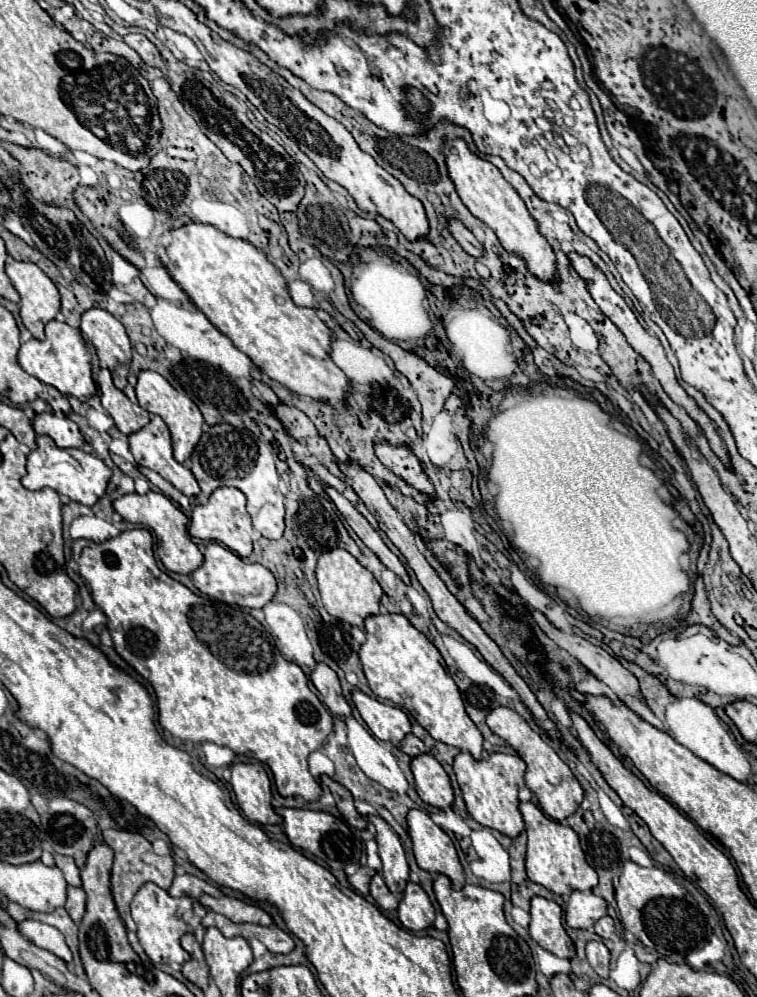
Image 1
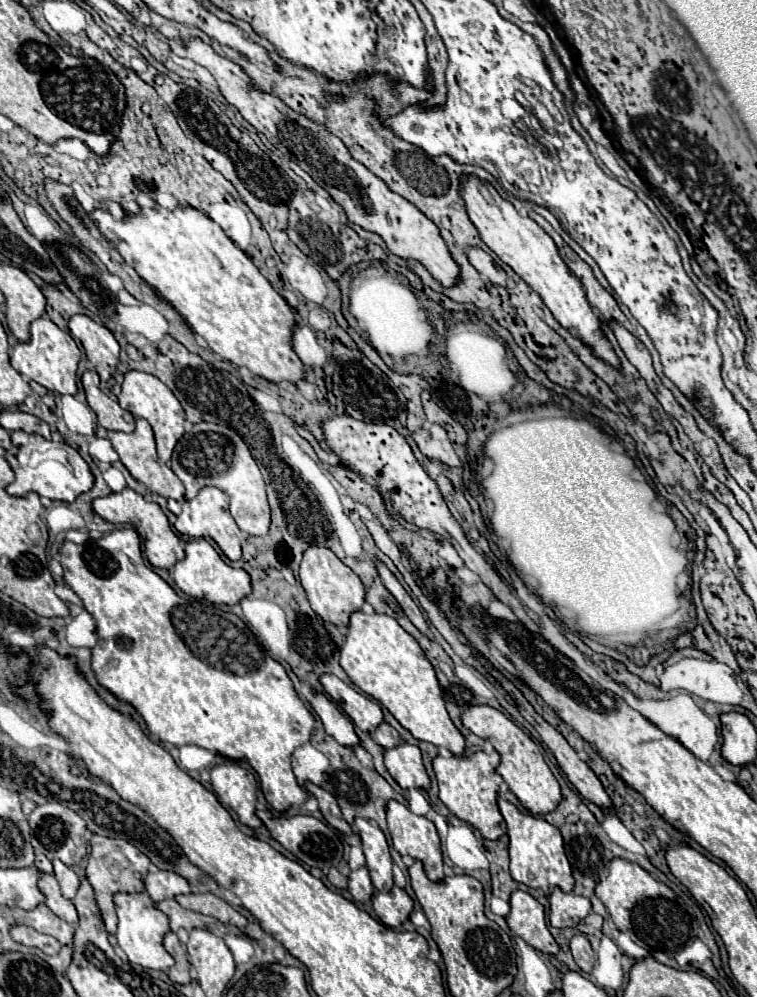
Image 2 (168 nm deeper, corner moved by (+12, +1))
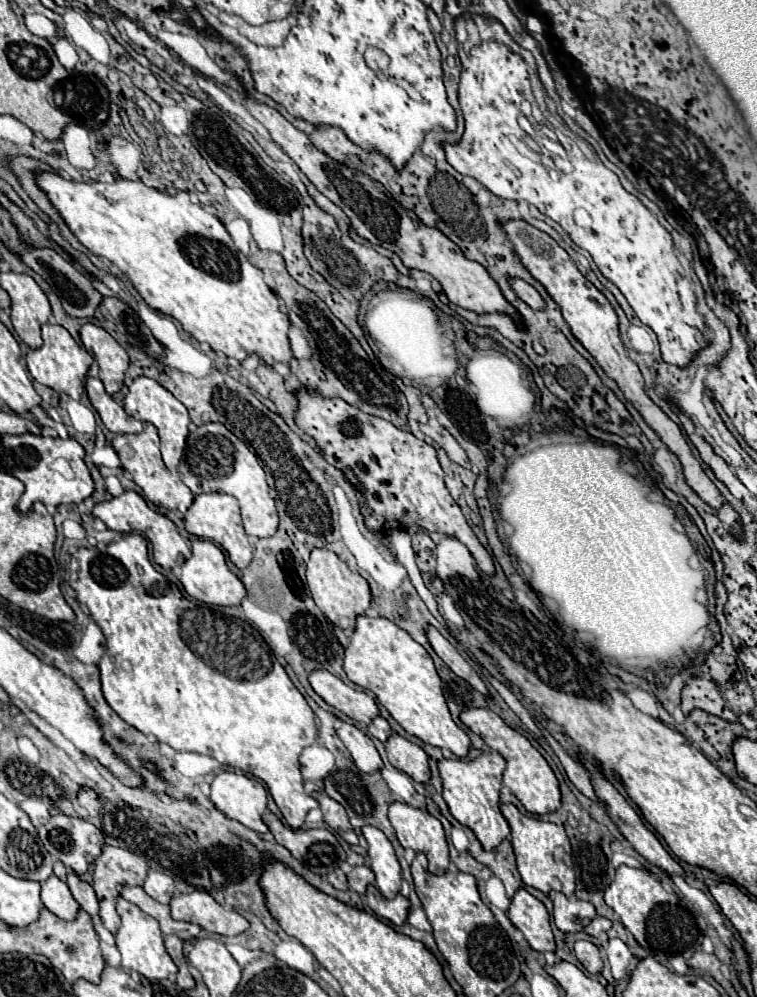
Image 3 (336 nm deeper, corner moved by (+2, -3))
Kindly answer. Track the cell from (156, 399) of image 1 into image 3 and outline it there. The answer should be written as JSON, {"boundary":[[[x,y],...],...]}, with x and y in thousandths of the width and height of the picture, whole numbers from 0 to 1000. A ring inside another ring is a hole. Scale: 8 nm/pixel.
{"boundary":[[[184,377],[176,381],[176,385],[170,387],[170,393],[162,401],[162,409],[170,417],[176,417],[178,421],[186,421],[186,423],[199,423],[207,431],[210,431],[210,439],[213,439],[213,457],[215,457],[215,463],[218,467],[231,473],[234,467],[236,467],[236,461],[242,457],[242,451],[244,451],[244,441],[247,441],[247,427],[250,427],[250,415],[247,415],[247,409],[223,393],[218,391],[213,385],[207,385],[205,381],[199,379],[192,379],[192,377]]]}

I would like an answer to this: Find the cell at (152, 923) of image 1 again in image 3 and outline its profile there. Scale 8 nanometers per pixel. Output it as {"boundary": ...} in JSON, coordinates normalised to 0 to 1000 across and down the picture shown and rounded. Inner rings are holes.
{"boundary":[[[157,901],[155,915],[160,919],[160,931],[152,937],[152,949],[160,955],[160,971],[165,975],[181,975],[192,979],[194,983],[218,983],[234,977],[234,969],[223,961],[218,949],[215,949],[215,937],[210,933],[210,927],[197,917],[186,915],[173,905]]]}

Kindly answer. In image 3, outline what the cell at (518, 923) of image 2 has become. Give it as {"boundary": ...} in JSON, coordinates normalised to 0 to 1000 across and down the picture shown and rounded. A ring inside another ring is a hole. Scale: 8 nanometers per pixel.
{"boundary":[[[686,891],[675,901],[675,909],[670,913],[672,923],[686,931],[699,945],[699,949],[709,955],[733,953],[733,943],[728,935],[728,923],[723,911],[715,903],[701,899],[694,891]]]}

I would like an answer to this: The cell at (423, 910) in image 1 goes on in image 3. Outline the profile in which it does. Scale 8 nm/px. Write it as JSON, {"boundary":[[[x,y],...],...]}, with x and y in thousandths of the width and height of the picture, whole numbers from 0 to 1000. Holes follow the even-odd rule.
{"boundary":[[[485,889],[485,895],[480,899],[480,903],[485,905],[485,909],[501,919],[509,921],[524,929],[530,929],[538,923],[540,917],[540,903],[530,897],[524,897],[519,903],[511,903],[501,897],[501,893],[495,889]]]}

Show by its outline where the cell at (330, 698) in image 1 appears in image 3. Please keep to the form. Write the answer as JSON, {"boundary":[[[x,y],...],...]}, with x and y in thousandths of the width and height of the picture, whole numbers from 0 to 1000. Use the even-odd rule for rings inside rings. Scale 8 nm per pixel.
{"boundary":[[[453,724],[448,728],[445,736],[453,742],[453,746],[458,748],[458,752],[464,754],[464,758],[477,774],[493,776],[493,774],[501,774],[506,770],[506,762],[503,762],[501,754],[495,752],[493,742],[485,736],[480,736],[474,730]]]}

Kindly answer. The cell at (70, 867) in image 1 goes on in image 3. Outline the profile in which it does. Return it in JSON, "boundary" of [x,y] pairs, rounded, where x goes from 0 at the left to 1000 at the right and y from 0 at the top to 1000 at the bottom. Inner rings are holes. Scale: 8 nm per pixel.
{"boundary":[[[91,873],[91,877],[89,877],[89,889],[91,889],[91,893],[96,895],[99,903],[104,905],[104,909],[107,909],[118,919],[131,917],[131,905],[128,905],[125,893],[123,893],[115,885],[110,885],[110,883],[107,883],[99,875],[94,875],[94,873]]]}

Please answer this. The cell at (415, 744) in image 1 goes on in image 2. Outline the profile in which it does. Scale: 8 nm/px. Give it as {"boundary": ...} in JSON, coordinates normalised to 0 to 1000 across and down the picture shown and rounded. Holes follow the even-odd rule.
{"boundary":[[[506,724],[493,736],[490,736],[490,740],[501,746],[501,748],[506,748],[506,750],[522,750],[522,748],[527,748],[532,742],[530,742],[530,738],[527,738],[527,734],[519,730],[519,728],[514,728],[511,724]]]}

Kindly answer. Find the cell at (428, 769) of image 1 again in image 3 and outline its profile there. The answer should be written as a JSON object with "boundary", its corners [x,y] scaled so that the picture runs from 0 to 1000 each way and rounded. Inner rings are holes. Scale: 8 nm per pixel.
{"boundary":[[[519,736],[511,740],[509,744],[509,754],[514,764],[532,772],[535,776],[540,776],[548,784],[567,784],[569,774],[567,774],[567,766],[564,766],[564,756],[559,754],[559,750],[554,750],[551,746],[540,744],[538,740]]]}

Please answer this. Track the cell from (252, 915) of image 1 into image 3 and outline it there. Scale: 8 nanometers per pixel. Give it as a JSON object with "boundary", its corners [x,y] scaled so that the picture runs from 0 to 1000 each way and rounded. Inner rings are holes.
{"boundary":[[[271,895],[234,897],[229,905],[223,905],[226,921],[242,923],[266,929],[273,935],[292,939],[313,939],[329,931],[329,925],[305,911],[287,907]]]}

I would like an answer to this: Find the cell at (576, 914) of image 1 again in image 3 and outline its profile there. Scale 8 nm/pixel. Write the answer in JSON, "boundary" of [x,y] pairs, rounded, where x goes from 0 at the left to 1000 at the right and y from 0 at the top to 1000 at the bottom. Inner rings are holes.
{"boundary":[[[731,895],[731,925],[741,935],[768,935],[786,919],[786,909],[762,901],[749,901],[744,895]]]}

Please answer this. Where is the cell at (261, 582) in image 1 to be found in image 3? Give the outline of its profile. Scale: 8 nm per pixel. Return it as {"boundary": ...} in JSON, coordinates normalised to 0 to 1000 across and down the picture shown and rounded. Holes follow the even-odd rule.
{"boundary":[[[255,542],[252,546],[252,560],[244,562],[239,568],[239,586],[244,594],[271,606],[287,606],[287,608],[316,608],[318,600],[324,598],[324,588],[318,582],[303,572],[295,554],[276,542]]]}

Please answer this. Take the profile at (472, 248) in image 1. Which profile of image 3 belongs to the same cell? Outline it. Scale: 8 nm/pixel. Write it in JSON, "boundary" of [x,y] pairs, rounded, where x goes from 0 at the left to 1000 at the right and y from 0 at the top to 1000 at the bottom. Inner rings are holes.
{"boundary":[[[675,281],[675,287],[683,293],[683,297],[688,301],[694,301],[704,311],[717,311],[720,309],[720,303],[712,297],[712,293],[704,287],[699,287],[696,283],[691,283],[691,281]]]}

